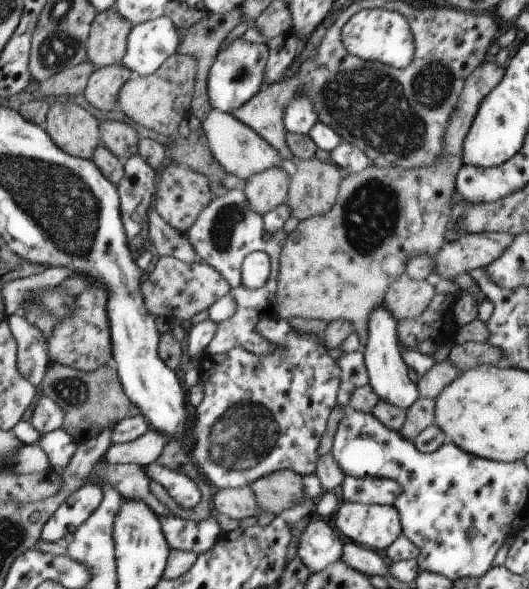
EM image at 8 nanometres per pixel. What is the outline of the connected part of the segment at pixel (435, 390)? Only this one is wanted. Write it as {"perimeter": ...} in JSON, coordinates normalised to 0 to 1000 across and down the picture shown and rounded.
{"perimeter":[[[847,608],[820,616],[813,628],[807,628],[788,645],[786,655],[790,657],[792,672],[820,679],[836,666],[836,660],[870,635],[873,632]]]}

